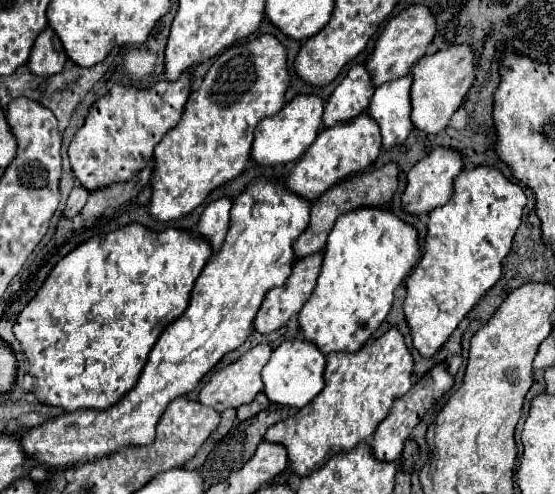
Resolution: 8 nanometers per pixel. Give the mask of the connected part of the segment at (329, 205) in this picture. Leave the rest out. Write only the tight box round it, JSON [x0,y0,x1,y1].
[294,163,398,259]

